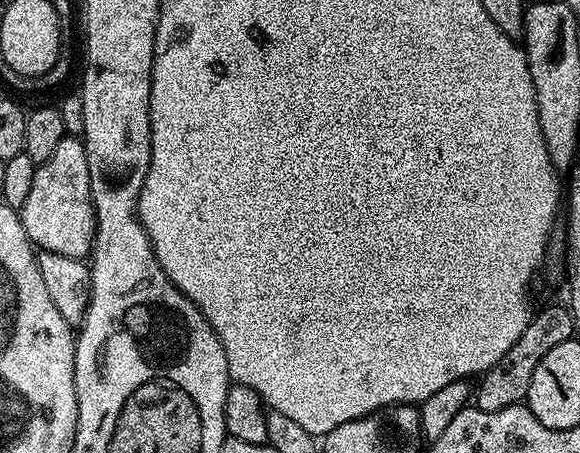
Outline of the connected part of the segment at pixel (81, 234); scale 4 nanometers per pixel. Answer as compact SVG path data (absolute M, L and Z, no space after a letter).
M64 135L54 154L37 167L30 195L18 211L28 239L37 249L79 260L91 253L96 237L96 211L90 194L90 166L80 136Z

